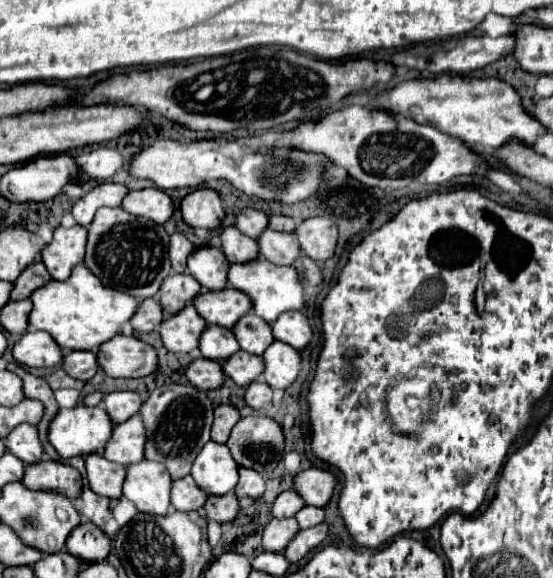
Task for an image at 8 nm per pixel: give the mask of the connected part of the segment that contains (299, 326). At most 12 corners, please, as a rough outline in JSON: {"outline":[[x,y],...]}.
{"outline":[[305,312],[281,314],[275,340],[301,350],[313,336]]}

